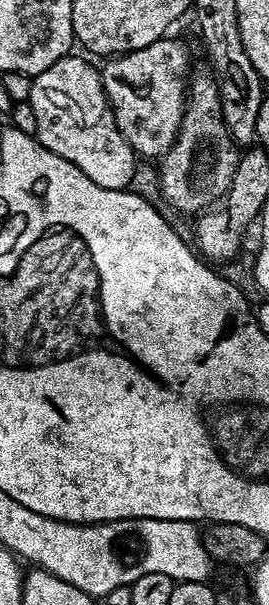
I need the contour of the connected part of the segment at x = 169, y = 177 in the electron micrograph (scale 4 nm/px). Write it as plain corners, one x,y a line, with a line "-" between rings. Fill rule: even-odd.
205,73
191,80
186,87
186,102
180,127
172,147
165,151
160,163
160,191
168,203
180,211
200,213
211,199
223,200
230,189
238,158
237,144
232,142
220,112
220,94
215,78

